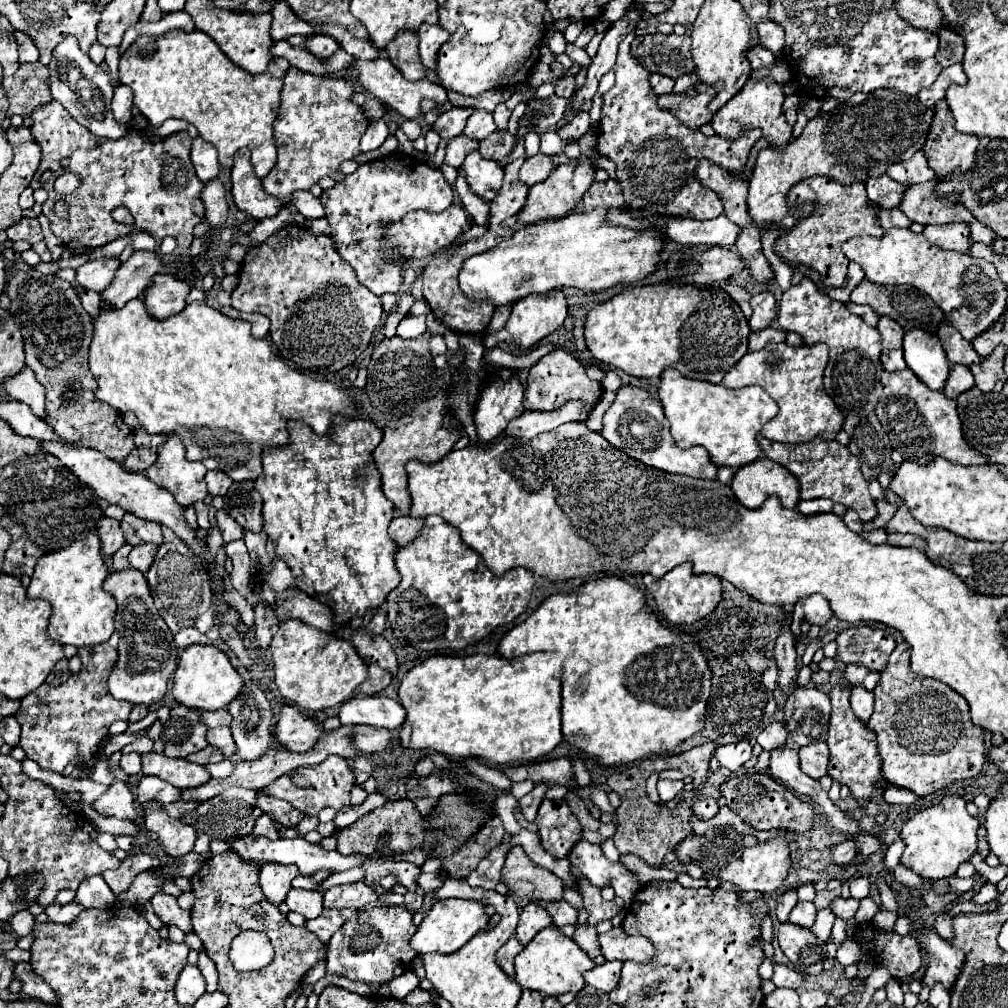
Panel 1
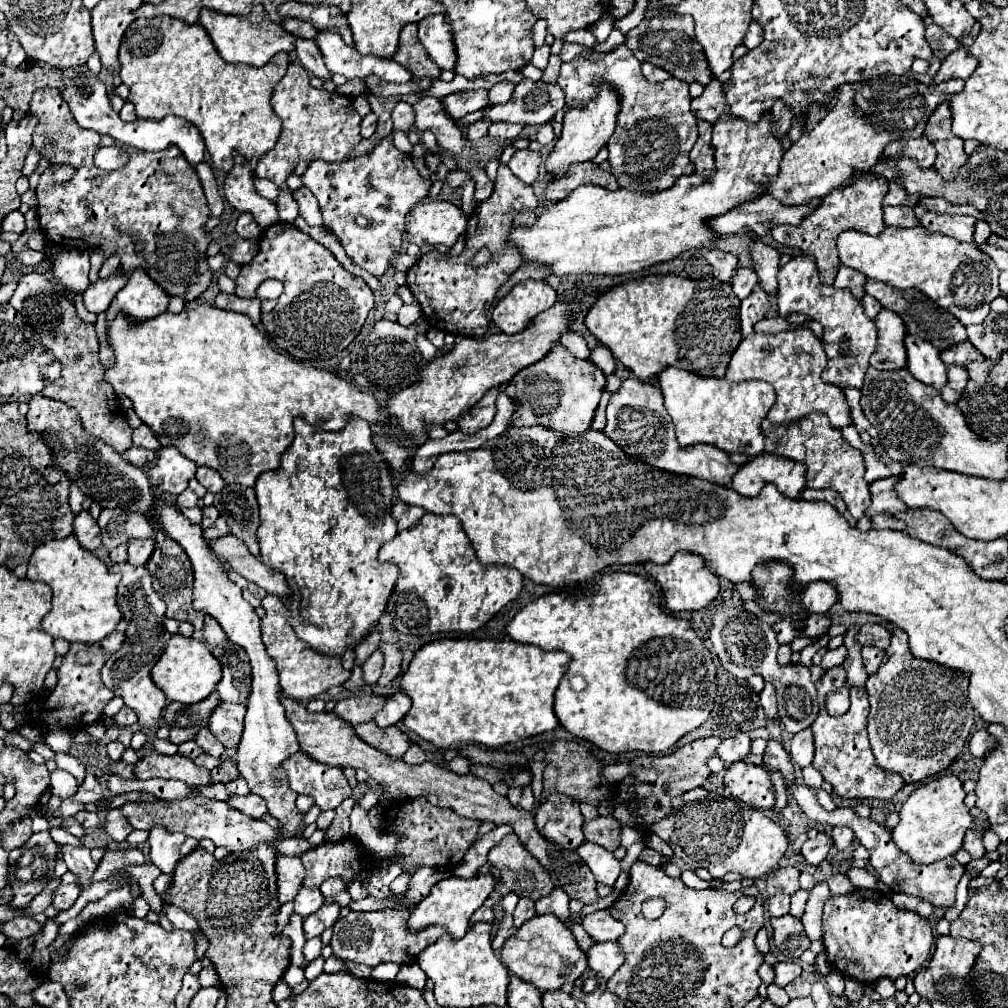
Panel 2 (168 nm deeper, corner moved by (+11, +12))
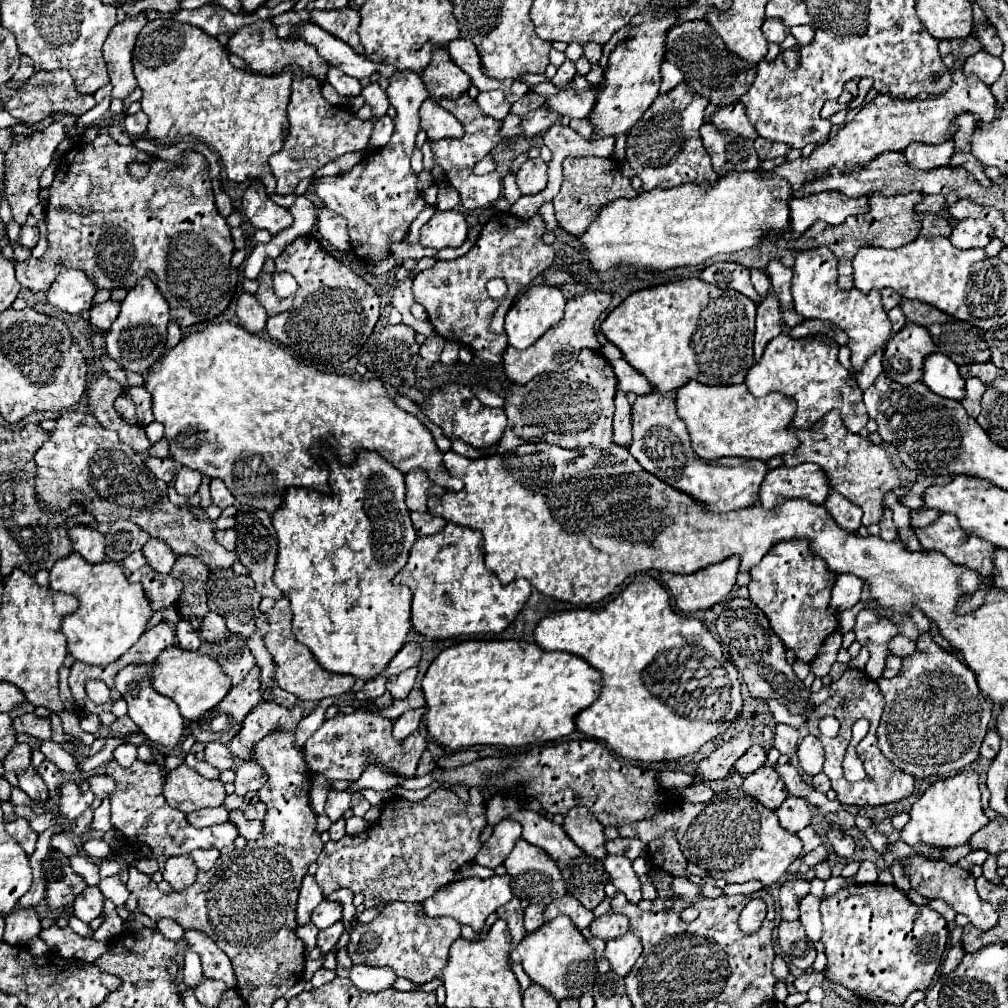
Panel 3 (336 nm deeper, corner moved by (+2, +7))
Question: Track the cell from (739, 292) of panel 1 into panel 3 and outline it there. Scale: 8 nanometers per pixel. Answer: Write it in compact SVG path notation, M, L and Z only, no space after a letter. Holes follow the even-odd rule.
M754 269L752 271L752 285L754 285L754 289L758 291L760 297L766 297L766 293L770 289L770 277L768 277L768 273Z

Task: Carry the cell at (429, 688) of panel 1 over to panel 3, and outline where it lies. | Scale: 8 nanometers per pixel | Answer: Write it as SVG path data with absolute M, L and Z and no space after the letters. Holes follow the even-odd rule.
M470 639L444 649L430 663L422 679L422 691L426 699L426 729L446 751L462 751L474 745L504 745L518 749L570 735L576 729L574 715L586 709L600 693L600 673L578 655L562 651L542 653L534 643Z

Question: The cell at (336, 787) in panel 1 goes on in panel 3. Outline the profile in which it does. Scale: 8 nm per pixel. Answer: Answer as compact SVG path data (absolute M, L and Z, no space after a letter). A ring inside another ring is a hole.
M336 789L328 791L326 815L330 817L330 821L340 819L344 815L344 811L348 811L350 807L352 807L352 793L350 791L336 791Z

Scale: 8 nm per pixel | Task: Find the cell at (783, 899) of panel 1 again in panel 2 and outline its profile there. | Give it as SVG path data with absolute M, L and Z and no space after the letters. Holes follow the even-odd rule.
M795 866L777 868L767 876L767 894L769 894L769 914L785 916L789 914L789 900L801 888L799 870Z

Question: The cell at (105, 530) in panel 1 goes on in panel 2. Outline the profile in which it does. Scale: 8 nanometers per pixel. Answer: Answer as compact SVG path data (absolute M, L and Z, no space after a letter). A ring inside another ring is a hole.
M81 510L79 514L75 514L73 534L75 534L77 542L81 542L81 546L89 552L93 552L101 546L101 530L87 510Z

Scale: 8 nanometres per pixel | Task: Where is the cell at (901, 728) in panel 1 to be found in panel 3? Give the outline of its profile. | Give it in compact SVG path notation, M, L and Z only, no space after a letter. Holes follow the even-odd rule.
M914 611L914 623L918 623L918 641L912 655L902 659L902 669L896 677L884 679L880 677L876 683L884 695L886 707L878 725L878 747L882 755L892 761L900 771L914 775L916 779L924 777L950 777L962 771L962 767L974 763L978 759L980 743L988 731L990 723L990 703L982 695L974 671L966 667L954 653L944 651L936 645L930 635L930 625L920 611Z

